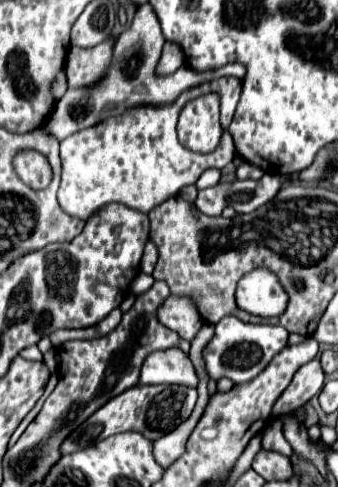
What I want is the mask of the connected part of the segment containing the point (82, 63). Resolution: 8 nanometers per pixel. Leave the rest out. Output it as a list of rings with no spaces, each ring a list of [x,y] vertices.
[[[109,37],[107,41],[91,49],[71,47],[65,67],[69,89],[93,87],[97,81],[101,81],[105,77],[105,71],[109,69],[113,47],[115,47],[115,37]]]

